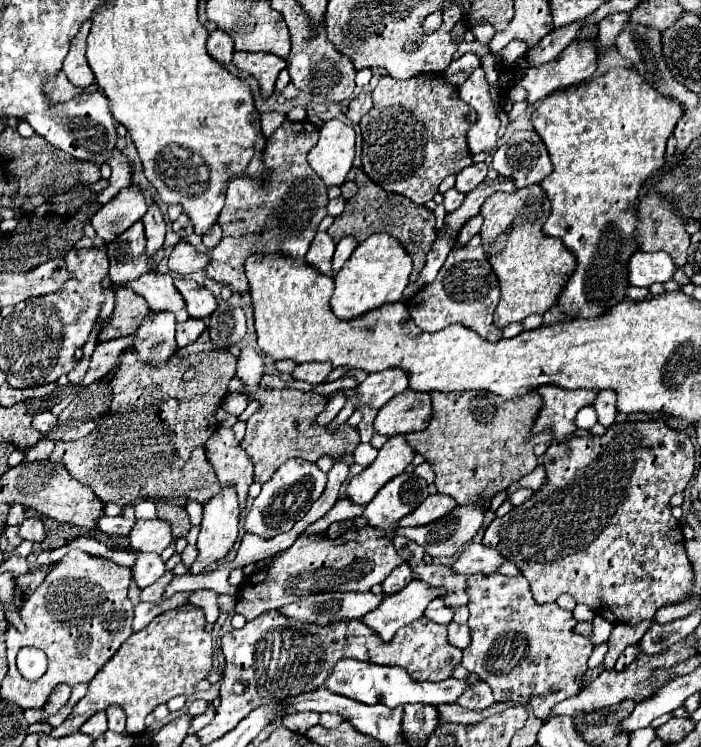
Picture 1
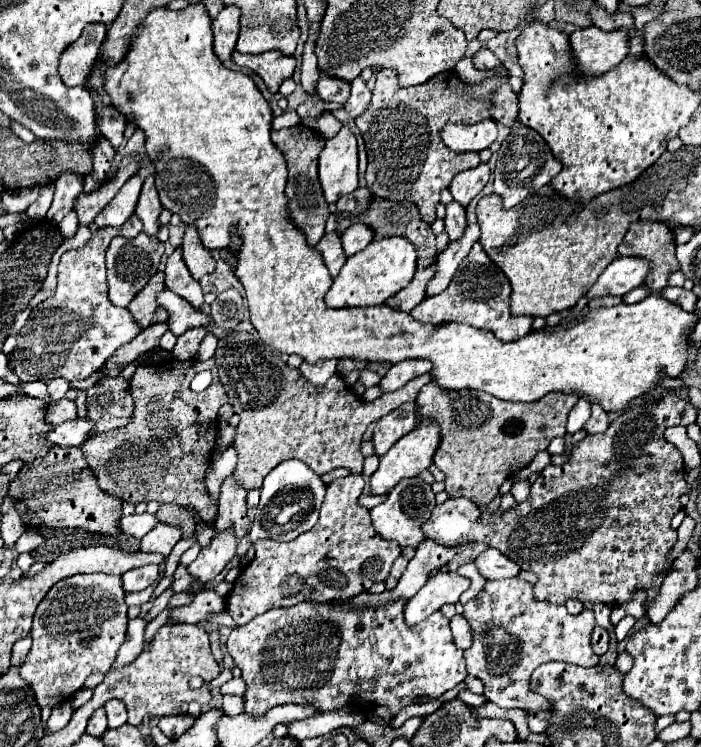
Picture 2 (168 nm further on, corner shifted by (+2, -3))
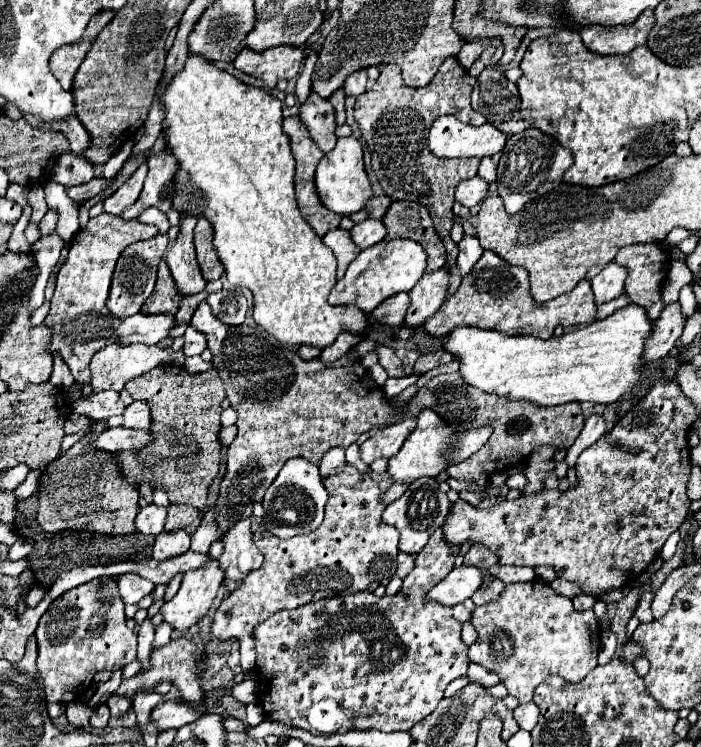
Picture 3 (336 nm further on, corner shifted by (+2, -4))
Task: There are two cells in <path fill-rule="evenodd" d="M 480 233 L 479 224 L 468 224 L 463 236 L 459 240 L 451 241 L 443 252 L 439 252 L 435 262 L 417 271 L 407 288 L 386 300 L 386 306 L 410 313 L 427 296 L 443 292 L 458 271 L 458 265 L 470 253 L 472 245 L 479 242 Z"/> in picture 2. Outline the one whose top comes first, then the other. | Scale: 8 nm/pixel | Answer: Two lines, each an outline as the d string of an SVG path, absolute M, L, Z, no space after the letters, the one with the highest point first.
M468 224L459 240L451 241L443 252L438 253L436 274L426 287L427 296L435 296L448 288L454 273L458 271L458 265L470 253L472 245L479 242L480 233L479 224Z
M435 260L426 268L417 271L407 288L403 288L401 292L386 300L386 306L390 306L393 310L410 313L412 308L418 306L424 298L427 298L426 287L436 274L436 269L437 261Z

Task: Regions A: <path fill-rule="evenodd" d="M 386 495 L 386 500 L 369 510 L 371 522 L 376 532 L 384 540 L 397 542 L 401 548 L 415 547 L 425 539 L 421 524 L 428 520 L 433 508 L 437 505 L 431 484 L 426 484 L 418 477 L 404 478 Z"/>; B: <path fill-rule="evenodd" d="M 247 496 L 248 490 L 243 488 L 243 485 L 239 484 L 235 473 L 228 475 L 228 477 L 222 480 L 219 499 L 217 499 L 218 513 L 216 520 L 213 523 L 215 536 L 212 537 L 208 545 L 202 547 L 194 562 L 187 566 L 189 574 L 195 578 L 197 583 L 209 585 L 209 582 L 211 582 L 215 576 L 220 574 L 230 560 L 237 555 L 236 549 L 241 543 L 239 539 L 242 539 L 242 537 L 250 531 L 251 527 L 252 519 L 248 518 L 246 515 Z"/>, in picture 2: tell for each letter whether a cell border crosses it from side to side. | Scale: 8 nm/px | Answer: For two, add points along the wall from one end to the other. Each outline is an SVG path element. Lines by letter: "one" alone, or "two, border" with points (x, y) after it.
A: one
B: two, border (215, 530), (221, 530), (230, 526), (239, 538)

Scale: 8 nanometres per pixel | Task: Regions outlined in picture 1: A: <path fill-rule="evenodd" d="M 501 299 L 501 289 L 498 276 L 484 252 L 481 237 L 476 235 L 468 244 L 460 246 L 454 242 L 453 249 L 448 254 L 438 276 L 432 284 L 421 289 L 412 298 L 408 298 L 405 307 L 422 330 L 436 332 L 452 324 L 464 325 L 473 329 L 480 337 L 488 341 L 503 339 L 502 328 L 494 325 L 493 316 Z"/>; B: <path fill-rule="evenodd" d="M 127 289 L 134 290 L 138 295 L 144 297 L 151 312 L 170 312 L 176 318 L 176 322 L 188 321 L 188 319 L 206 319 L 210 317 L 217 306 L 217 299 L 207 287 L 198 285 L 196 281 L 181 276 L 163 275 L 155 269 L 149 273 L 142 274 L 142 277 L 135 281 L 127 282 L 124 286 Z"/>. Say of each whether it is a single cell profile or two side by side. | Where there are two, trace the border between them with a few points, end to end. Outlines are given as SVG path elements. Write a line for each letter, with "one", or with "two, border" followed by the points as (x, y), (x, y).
A: one
B: two, border (174, 277), (172, 279), (173, 284), (183, 298), (186, 312), (190, 317)

